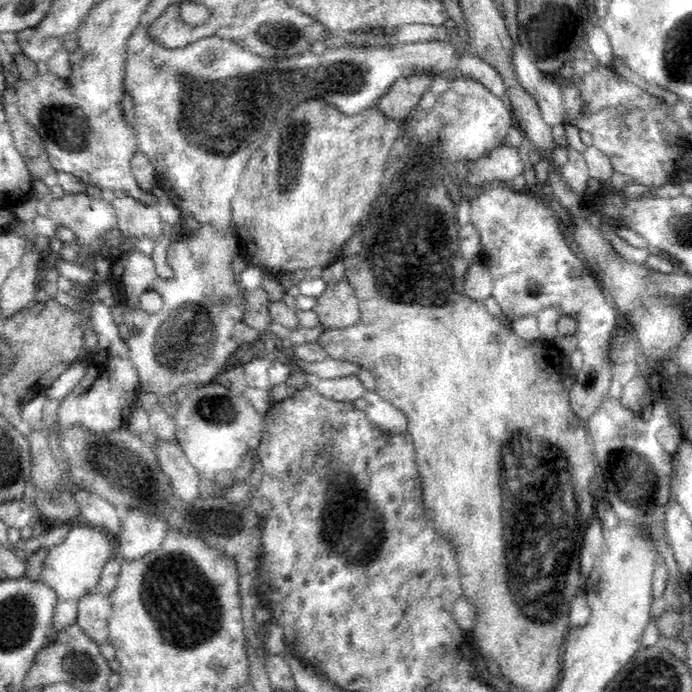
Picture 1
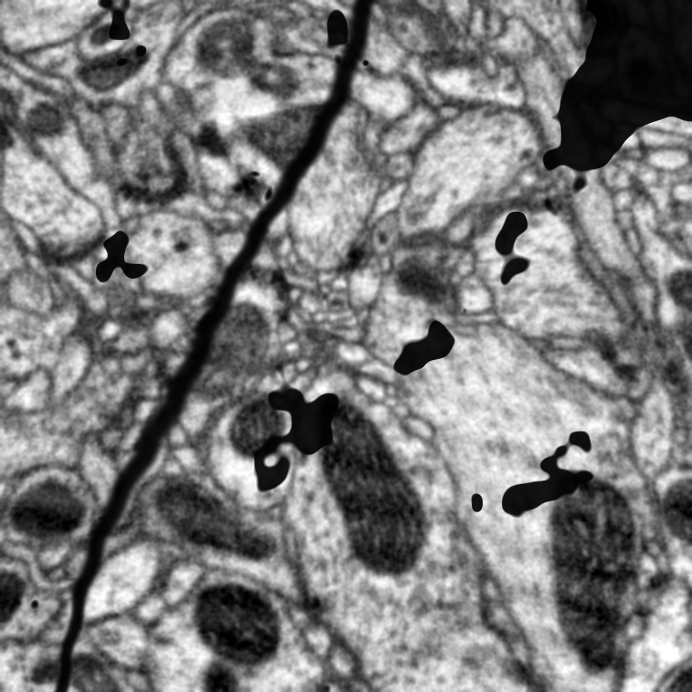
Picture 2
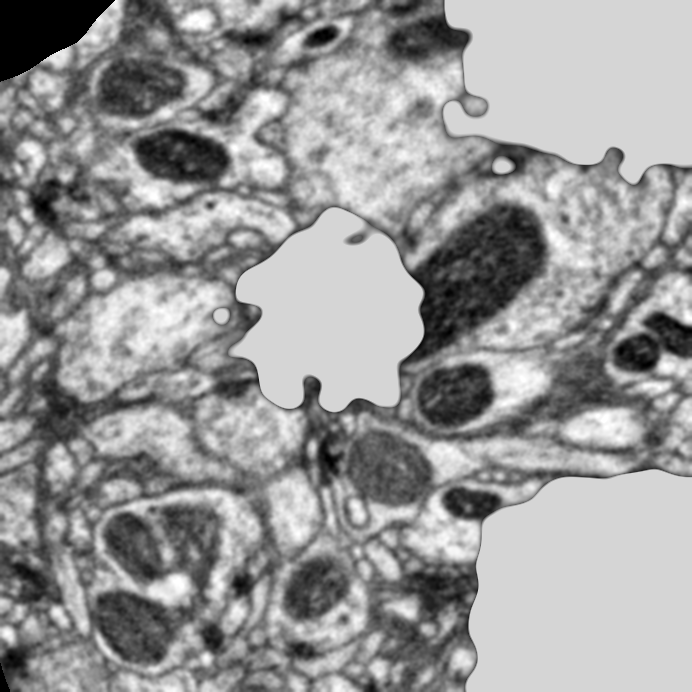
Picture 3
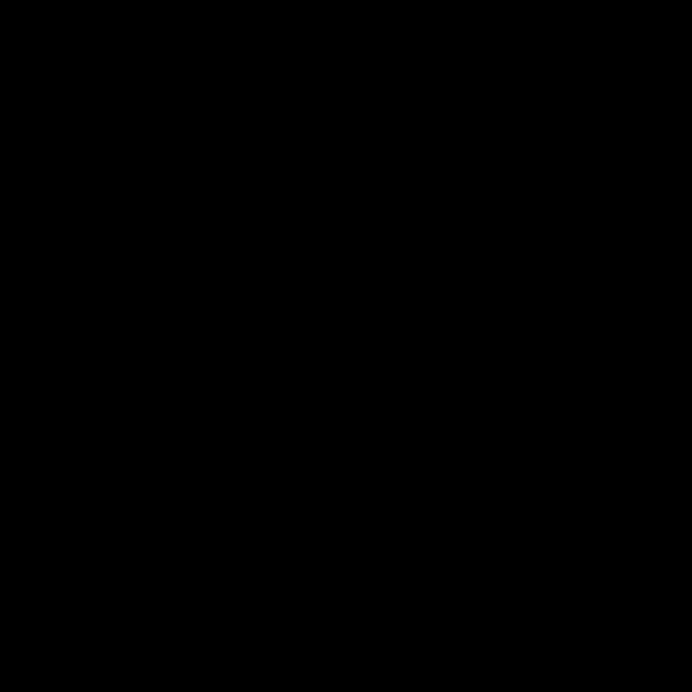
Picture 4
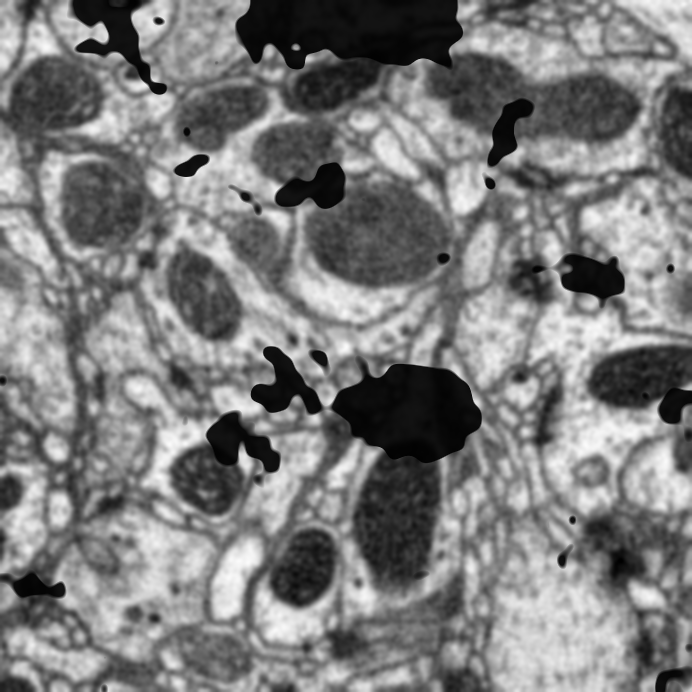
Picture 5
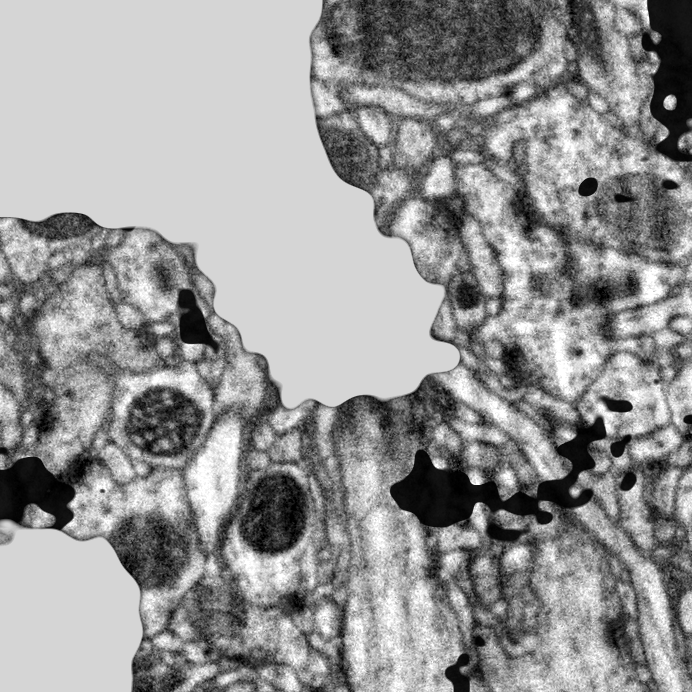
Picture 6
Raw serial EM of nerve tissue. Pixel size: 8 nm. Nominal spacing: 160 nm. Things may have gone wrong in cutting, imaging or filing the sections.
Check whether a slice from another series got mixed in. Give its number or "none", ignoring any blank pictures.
none

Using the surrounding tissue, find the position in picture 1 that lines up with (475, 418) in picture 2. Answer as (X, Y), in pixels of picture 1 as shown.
(455, 415)

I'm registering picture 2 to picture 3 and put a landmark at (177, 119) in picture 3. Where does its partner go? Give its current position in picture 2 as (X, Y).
(644, 324)

